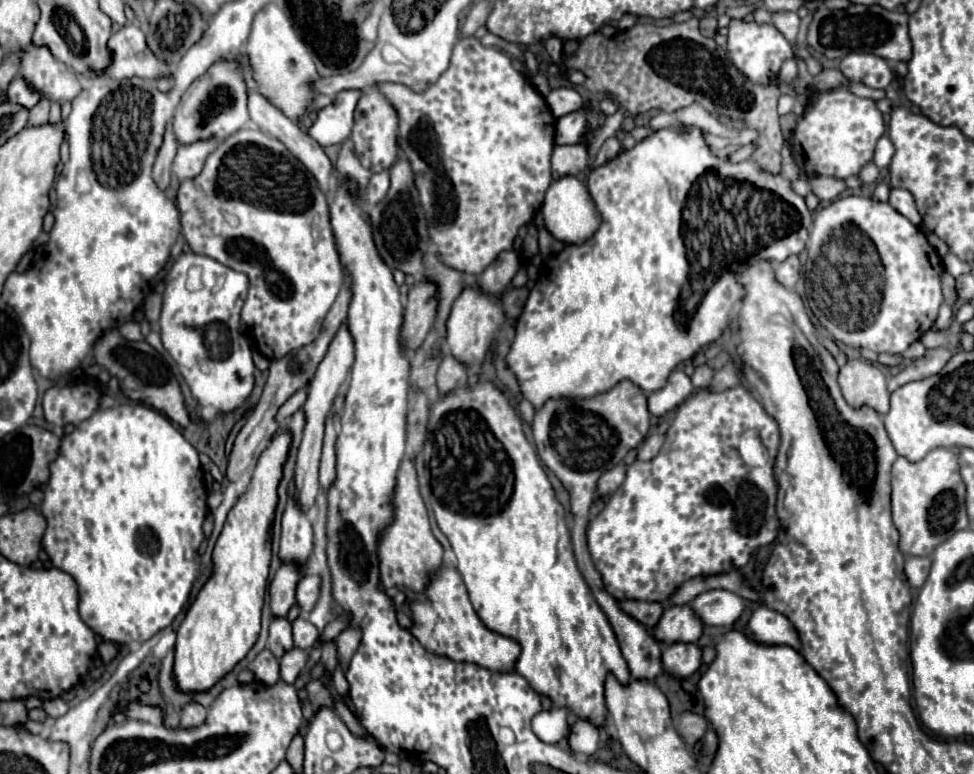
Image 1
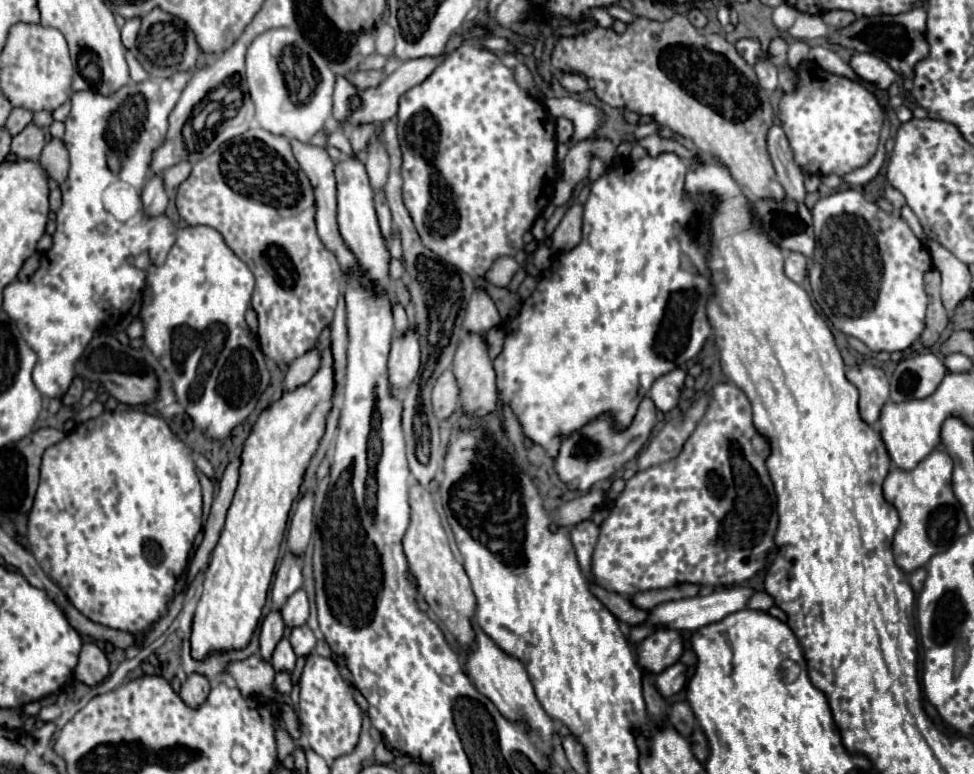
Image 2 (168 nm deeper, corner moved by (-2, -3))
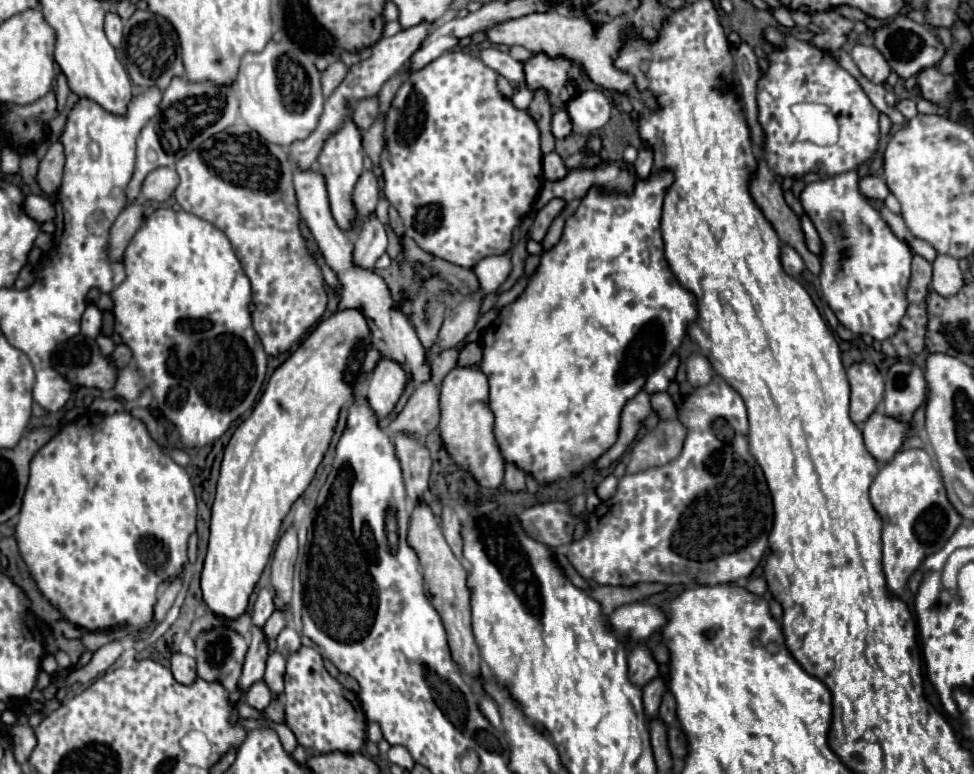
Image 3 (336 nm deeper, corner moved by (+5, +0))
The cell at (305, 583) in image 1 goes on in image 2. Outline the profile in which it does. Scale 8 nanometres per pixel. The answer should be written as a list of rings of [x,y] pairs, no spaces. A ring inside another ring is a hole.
[[[299,588],[293,596],[289,596],[287,604],[281,608],[283,614],[283,622],[289,628],[301,626],[307,622],[309,618],[309,600],[307,600],[307,592],[303,588]]]

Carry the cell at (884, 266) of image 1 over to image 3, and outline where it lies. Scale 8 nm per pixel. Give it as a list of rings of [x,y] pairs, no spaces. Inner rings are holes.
[[[858,171],[808,183],[800,193],[800,201],[802,207],[806,201],[806,215],[818,229],[824,245],[820,271],[824,301],[852,333],[866,333],[878,341],[892,337],[908,309],[906,285],[912,261],[910,247],[890,231],[880,213],[858,193]],[[834,209],[844,213],[844,227],[838,227],[830,219]]]

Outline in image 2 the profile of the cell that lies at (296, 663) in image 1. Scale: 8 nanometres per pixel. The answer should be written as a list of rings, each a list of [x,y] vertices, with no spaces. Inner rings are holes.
[[[277,672],[277,676],[275,676],[275,684],[277,684],[277,690],[279,690],[279,692],[289,694],[291,688],[293,688],[291,674],[289,674],[289,672]]]

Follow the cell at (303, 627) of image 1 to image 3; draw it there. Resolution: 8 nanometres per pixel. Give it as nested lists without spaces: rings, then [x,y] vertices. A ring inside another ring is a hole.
[[[284,627],[282,633],[280,633],[278,639],[276,639],[276,649],[278,649],[278,653],[282,653],[284,657],[288,657],[290,653],[298,651],[300,645],[302,645],[302,643],[300,643],[300,635],[298,635],[294,629],[290,629],[290,627]]]

